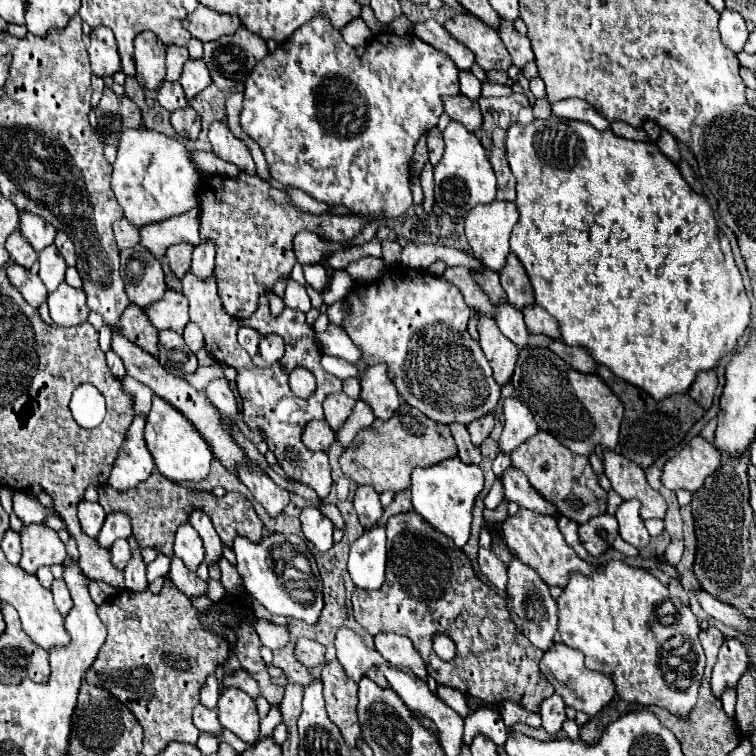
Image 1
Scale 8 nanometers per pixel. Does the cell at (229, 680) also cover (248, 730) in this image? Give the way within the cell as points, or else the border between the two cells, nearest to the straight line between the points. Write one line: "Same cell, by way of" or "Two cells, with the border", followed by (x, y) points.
Two cells, with the border (222, 689), (235, 687), (241, 689), (242, 691), (245, 691), (248, 695), (250, 695), (250, 697), (252, 697), (252, 699), (255, 700)

